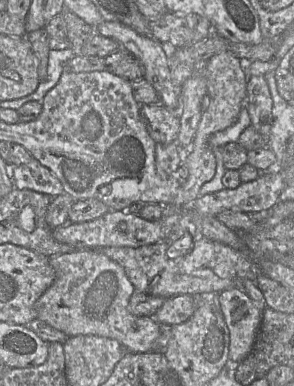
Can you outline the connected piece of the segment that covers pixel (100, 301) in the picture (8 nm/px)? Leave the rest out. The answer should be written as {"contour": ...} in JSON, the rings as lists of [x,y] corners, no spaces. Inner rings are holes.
{"contour":[[[76,249],[49,257],[48,260],[54,269],[55,279],[36,303],[37,319],[64,332],[68,337],[97,335],[115,339],[121,343],[126,352],[148,353],[160,349],[163,345],[163,326],[154,317],[135,316],[130,313],[128,305],[135,288],[121,265],[100,250],[91,249]]]}

